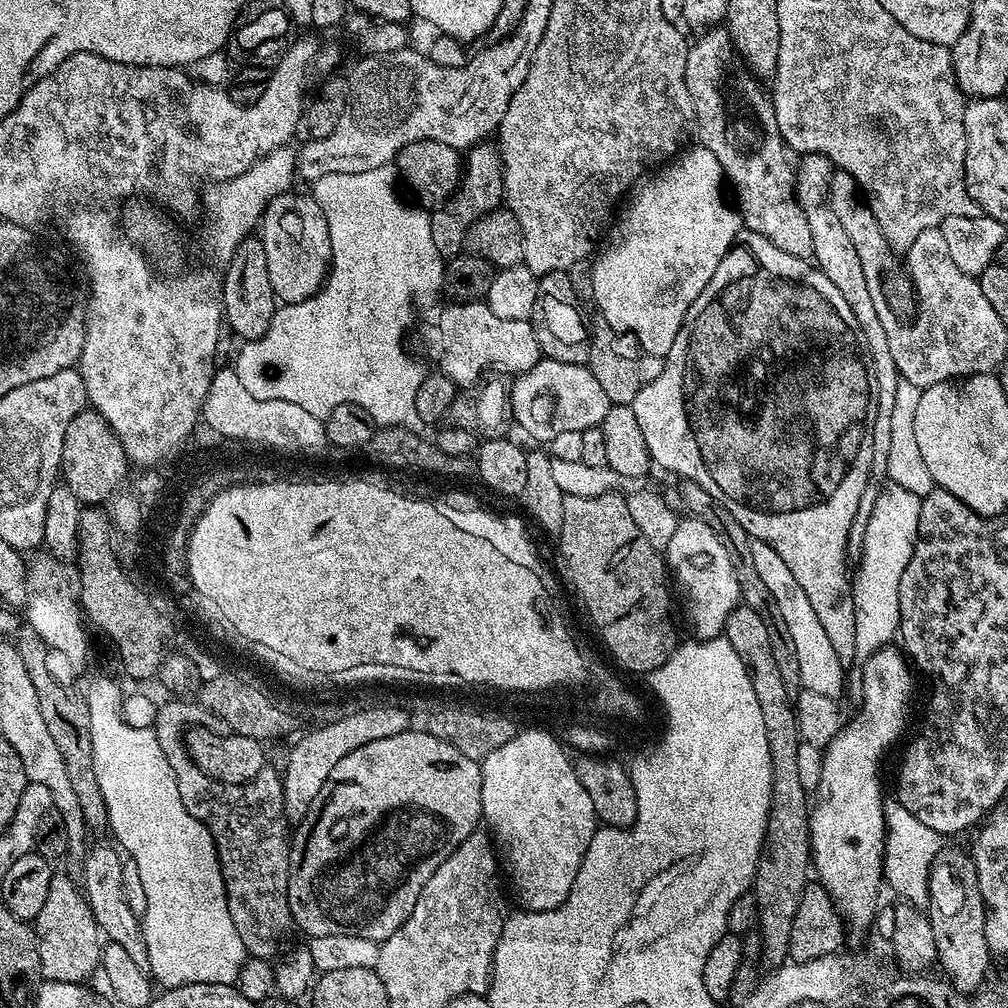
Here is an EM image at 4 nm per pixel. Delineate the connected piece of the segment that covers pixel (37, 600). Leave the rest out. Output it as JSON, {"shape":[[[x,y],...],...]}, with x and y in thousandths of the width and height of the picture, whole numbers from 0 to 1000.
{"shape":[[[51,550],[36,552],[27,557],[28,607],[27,622],[35,627],[38,633],[53,648],[61,647],[67,655],[83,655],[87,651],[87,633],[83,629],[84,620],[81,618],[81,607],[77,602],[77,591],[73,579],[67,576],[67,567],[63,559]]]}

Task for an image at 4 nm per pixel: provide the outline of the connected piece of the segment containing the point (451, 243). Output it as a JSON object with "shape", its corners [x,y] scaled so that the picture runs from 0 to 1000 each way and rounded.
{"shape":[[[477,141],[466,148],[458,159],[456,184],[451,190],[426,213],[427,232],[431,235],[431,245],[441,256],[455,254],[460,249],[462,232],[474,216],[497,205],[500,196],[500,170],[496,160],[496,148],[491,142]]]}

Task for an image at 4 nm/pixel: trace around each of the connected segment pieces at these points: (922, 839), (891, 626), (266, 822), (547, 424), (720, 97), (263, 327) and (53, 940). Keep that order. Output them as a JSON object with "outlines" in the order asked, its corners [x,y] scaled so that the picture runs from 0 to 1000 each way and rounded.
{"outlines":[[[[887,792],[877,797],[878,846],[877,869],[880,880],[884,880],[900,897],[915,901],[921,895],[922,863],[927,851],[937,840],[937,831],[923,819],[916,819],[911,812]]],[[[878,479],[871,490],[871,498],[867,498],[867,506],[863,506],[863,518],[859,518],[859,530],[855,538],[855,546],[851,553],[853,564],[848,564],[847,574],[845,575],[845,592],[847,593],[847,641],[849,642],[849,655],[856,657],[873,646],[880,643],[890,634],[893,625],[893,598],[891,597],[891,580],[895,577],[895,565],[899,565],[899,558],[903,558],[903,550],[907,550],[909,541],[909,531],[911,530],[911,510],[913,509],[914,493],[903,490],[903,486],[896,480]]],[[[188,756],[183,758],[174,759],[177,792],[181,792],[181,800],[185,800],[187,807],[196,812],[196,815],[200,815],[212,831],[228,911],[232,914],[232,921],[240,933],[242,943],[247,949],[269,951],[281,941],[280,937],[292,921],[286,894],[288,818],[282,811],[282,775],[279,767],[275,763],[273,766],[270,760],[263,760],[248,776],[221,778],[200,768],[196,760]]],[[[538,355],[526,367],[515,370],[509,377],[512,378],[507,378],[506,381],[507,416],[511,420],[516,420],[517,427],[525,429],[532,437],[543,438],[553,431],[562,431],[562,427],[578,429],[580,425],[584,424],[585,418],[591,419],[596,416],[597,404],[595,405],[595,401],[599,397],[597,383],[593,383],[593,375],[589,375],[587,368],[578,361],[563,361]]],[[[707,26],[695,31],[694,36],[683,45],[681,58],[681,89],[685,89],[687,114],[688,116],[688,135],[691,135],[693,146],[704,149],[708,157],[712,157],[717,178],[726,182],[730,189],[729,205],[732,207],[737,225],[748,232],[756,232],[756,236],[764,236],[772,248],[780,248],[780,252],[788,252],[788,256],[806,258],[808,240],[804,237],[804,224],[800,221],[800,212],[790,199],[788,189],[788,163],[782,160],[783,148],[772,129],[772,121],[768,113],[765,94],[760,90],[753,78],[742,70],[733,56],[721,29]]],[[[257,233],[246,234],[240,240],[236,240],[236,248],[225,258],[223,270],[220,270],[220,297],[222,299],[222,317],[230,324],[234,333],[239,333],[239,338],[255,337],[268,327],[268,319],[272,315],[276,305],[276,299],[272,288],[268,284],[268,268],[264,268],[264,248],[260,244]]],[[[53,868],[46,896],[34,914],[36,941],[40,951],[39,967],[45,973],[83,976],[91,963],[99,960],[101,926],[93,915],[91,903],[76,874],[67,869]]]]}

